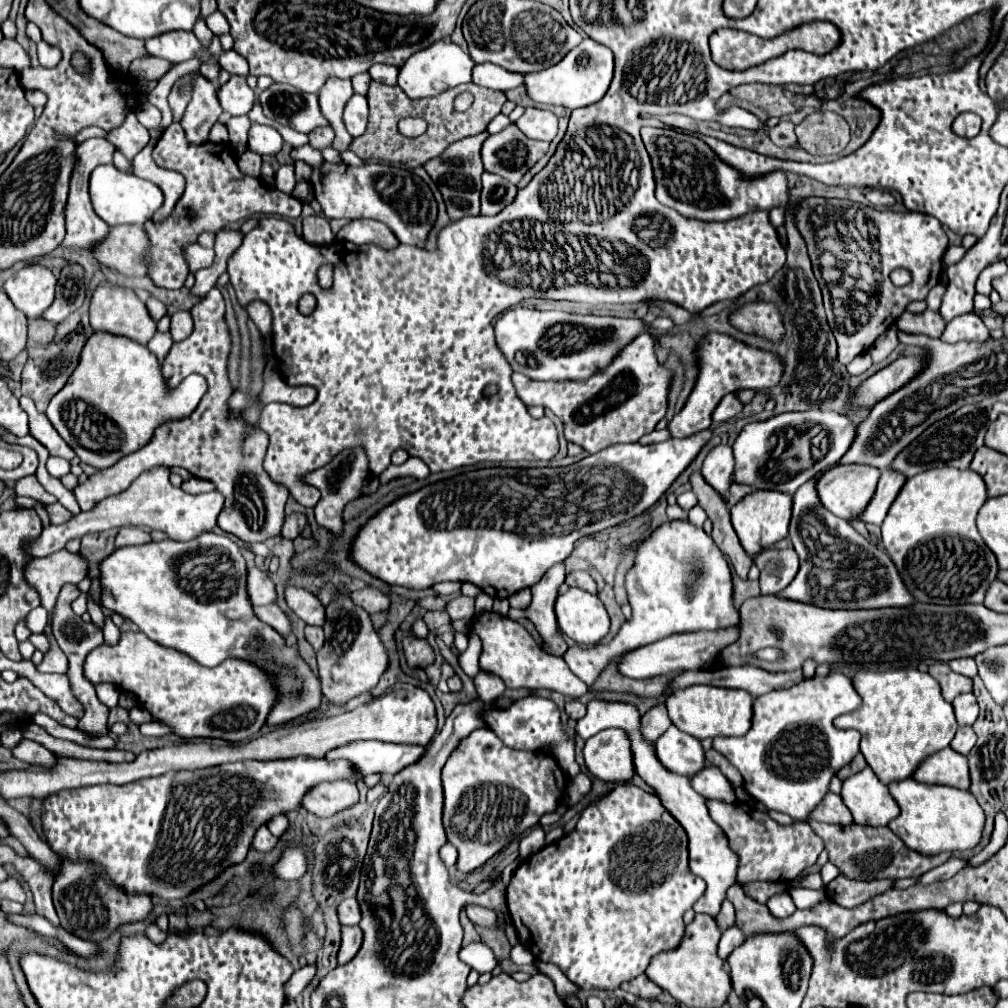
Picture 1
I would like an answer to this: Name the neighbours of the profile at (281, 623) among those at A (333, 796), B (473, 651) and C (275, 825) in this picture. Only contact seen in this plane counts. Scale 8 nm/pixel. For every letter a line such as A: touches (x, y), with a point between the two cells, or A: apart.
A: apart
B: apart
C: apart

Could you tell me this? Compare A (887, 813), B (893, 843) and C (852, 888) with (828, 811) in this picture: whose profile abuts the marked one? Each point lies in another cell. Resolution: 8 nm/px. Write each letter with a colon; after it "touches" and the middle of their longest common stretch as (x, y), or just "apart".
A: touches (846, 806)
B: touches (830, 822)
C: apart

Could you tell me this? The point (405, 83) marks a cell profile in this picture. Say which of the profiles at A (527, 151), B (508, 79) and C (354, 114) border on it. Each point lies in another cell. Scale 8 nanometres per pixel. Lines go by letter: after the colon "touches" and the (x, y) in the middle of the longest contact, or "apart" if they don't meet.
A: apart
B: touches (471, 71)
C: apart

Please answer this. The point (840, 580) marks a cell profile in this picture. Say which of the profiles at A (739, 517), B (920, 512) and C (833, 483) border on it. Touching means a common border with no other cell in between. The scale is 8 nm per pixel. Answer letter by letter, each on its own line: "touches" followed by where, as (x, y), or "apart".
A: touches (791, 515)
B: touches (898, 572)
C: touches (827, 508)

